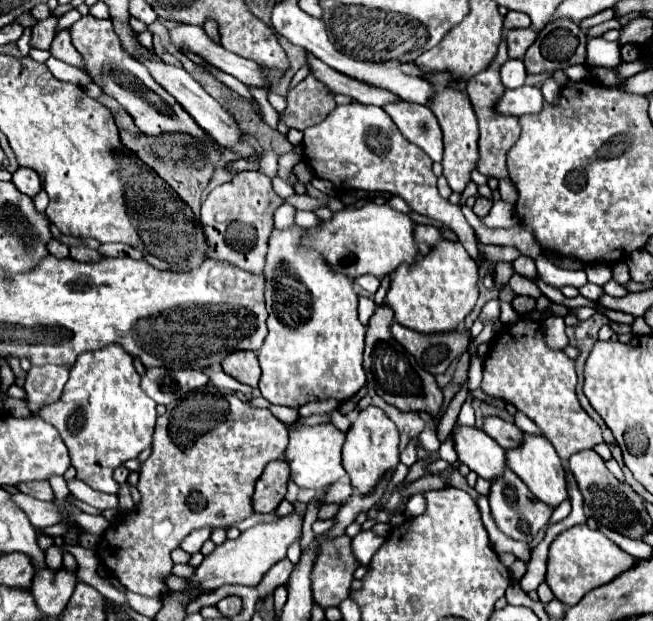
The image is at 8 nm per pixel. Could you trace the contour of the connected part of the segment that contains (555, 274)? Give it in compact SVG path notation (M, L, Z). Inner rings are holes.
M545 256L535 259L538 275L549 285L561 289L563 286L581 288L587 284L587 274L583 270L565 270L554 265Z

